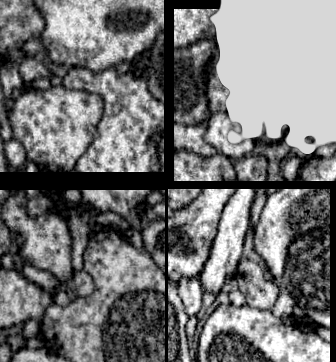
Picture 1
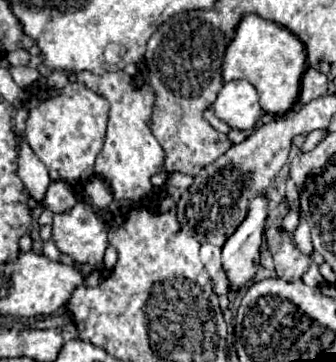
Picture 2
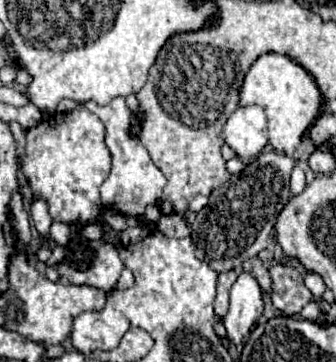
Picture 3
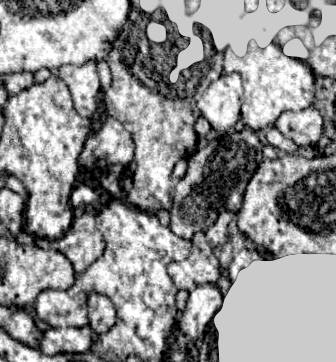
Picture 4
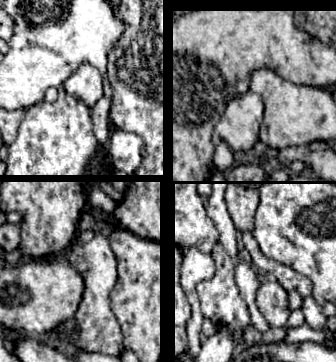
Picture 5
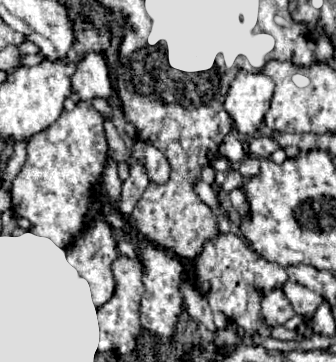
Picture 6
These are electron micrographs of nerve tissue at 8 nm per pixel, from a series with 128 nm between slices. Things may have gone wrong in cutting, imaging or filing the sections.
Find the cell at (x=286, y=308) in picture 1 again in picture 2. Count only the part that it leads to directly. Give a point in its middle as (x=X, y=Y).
(x=313, y=277)

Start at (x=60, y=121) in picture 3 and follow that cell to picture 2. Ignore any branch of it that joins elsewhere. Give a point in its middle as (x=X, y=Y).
(x=67, y=128)

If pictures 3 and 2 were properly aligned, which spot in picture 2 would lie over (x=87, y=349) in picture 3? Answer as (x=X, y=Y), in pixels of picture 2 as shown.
(x=79, y=322)

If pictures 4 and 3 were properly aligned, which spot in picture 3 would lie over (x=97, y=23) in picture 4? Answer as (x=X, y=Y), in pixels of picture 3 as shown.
(x=117, y=56)

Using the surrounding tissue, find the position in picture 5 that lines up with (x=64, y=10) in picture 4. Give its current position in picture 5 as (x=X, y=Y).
(x=70, y=26)

